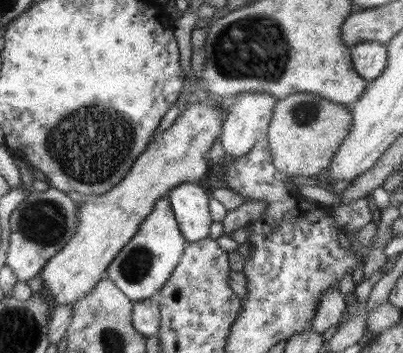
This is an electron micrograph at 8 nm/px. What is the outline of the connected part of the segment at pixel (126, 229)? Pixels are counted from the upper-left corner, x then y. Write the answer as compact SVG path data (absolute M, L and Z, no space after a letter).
M215 102L189 104L185 111L181 111L171 128L154 134L147 149L135 160L132 168L118 184L101 195L89 194L87 202L79 204L78 228L75 235L67 242L67 245L63 246L63 249L51 257L38 277L43 281L48 299L53 301L55 307L74 304L89 295L91 290L95 289L98 280L105 276L114 257L117 257L123 246L127 245L129 240L138 233L140 223L154 209L155 202L167 196L172 188L183 181L197 183L207 173L211 166L210 161L205 159L205 153L210 151L215 139L219 137L225 117L227 117L226 113L219 110Z

